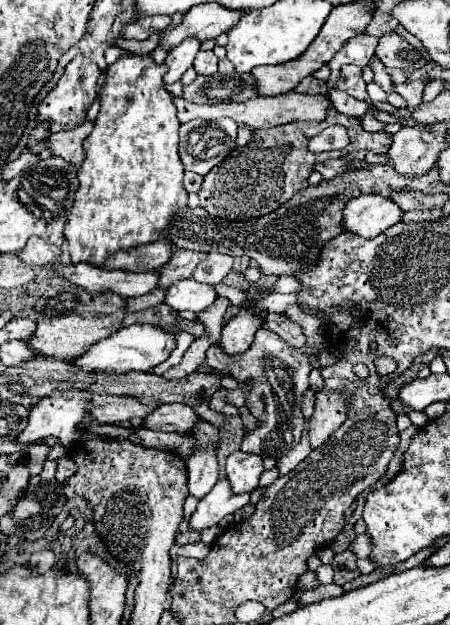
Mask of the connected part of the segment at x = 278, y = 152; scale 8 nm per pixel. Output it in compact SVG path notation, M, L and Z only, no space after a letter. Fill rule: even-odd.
M333 109L329 117L321 123L289 123L289 125L279 125L277 129L261 129L255 131L255 139L245 145L233 149L213 173L207 173L203 177L203 185L199 191L199 203L201 207L213 215L221 217L227 221L249 221L257 219L261 215L267 215L275 209L279 209L283 203L287 203L295 193L305 189L307 177L311 173L313 163L327 161L331 157L343 157L349 151L361 151L369 149L373 153L387 153L391 145L391 137L385 133L367 133L361 127L361 121L357 117L347 117L339 111ZM329 125L343 125L347 127L349 133L349 145L339 151L329 151L329 153L311 153L307 149L307 143L311 137L327 129Z

